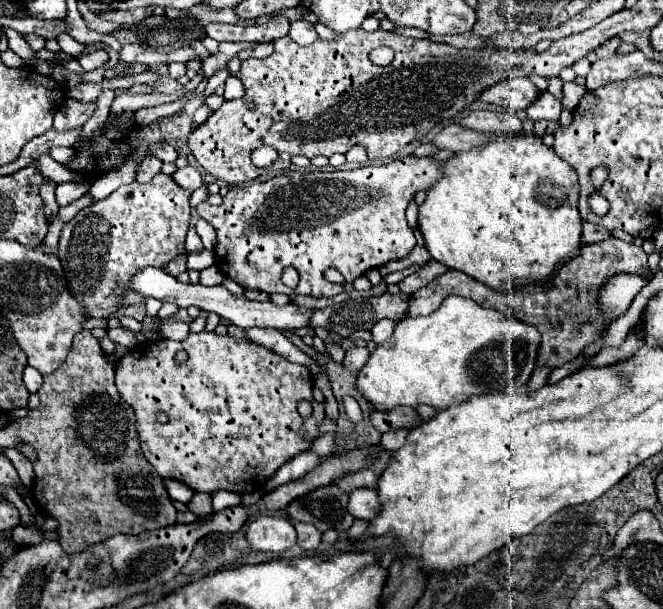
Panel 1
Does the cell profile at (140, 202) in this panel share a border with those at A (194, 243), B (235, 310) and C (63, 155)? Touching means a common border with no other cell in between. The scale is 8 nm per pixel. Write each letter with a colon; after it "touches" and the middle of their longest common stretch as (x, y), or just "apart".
A: touches (185, 238)
B: touches (139, 271)
C: apart

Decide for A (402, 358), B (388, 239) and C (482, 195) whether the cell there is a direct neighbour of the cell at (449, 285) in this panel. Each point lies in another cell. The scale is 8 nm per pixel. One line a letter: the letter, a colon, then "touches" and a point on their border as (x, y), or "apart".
A: touches (444, 299)
B: apart
C: touches (477, 280)

